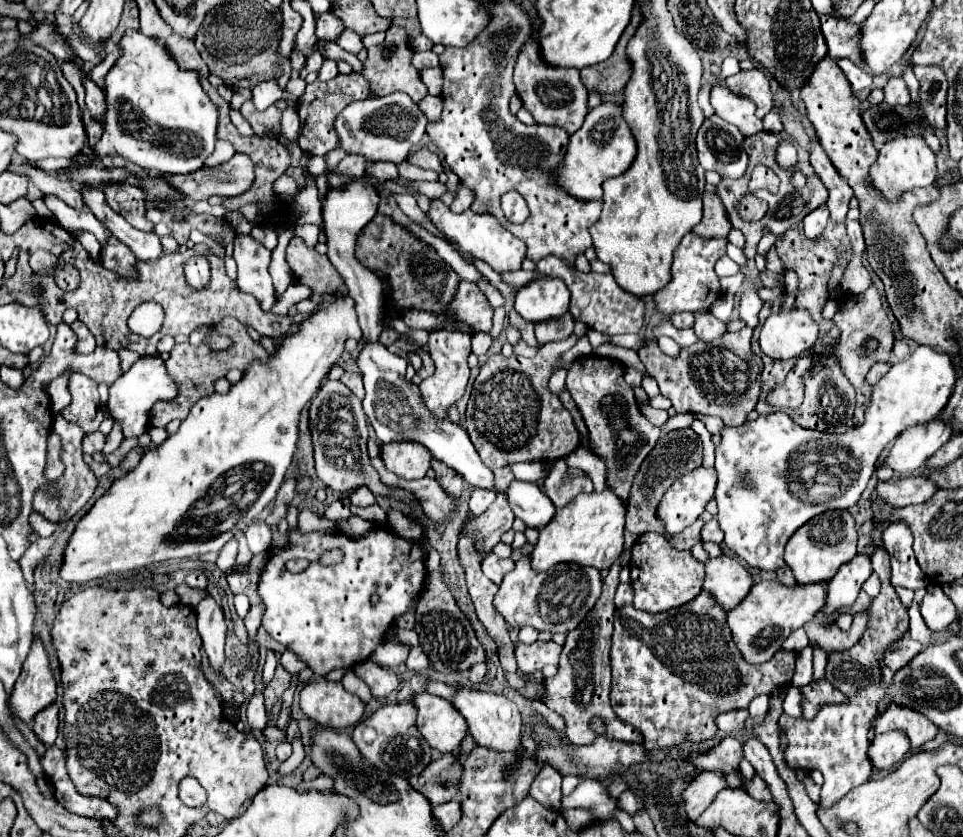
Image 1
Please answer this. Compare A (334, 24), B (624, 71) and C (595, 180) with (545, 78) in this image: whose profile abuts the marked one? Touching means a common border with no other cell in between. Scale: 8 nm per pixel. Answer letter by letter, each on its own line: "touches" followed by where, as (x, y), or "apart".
A: apart
B: touches (582, 82)
C: touches (582, 123)

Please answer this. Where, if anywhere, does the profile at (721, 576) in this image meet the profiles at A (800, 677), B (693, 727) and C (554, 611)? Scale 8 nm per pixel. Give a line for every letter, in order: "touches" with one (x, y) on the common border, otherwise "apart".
A: apart
B: touches (715, 599)
C: apart

